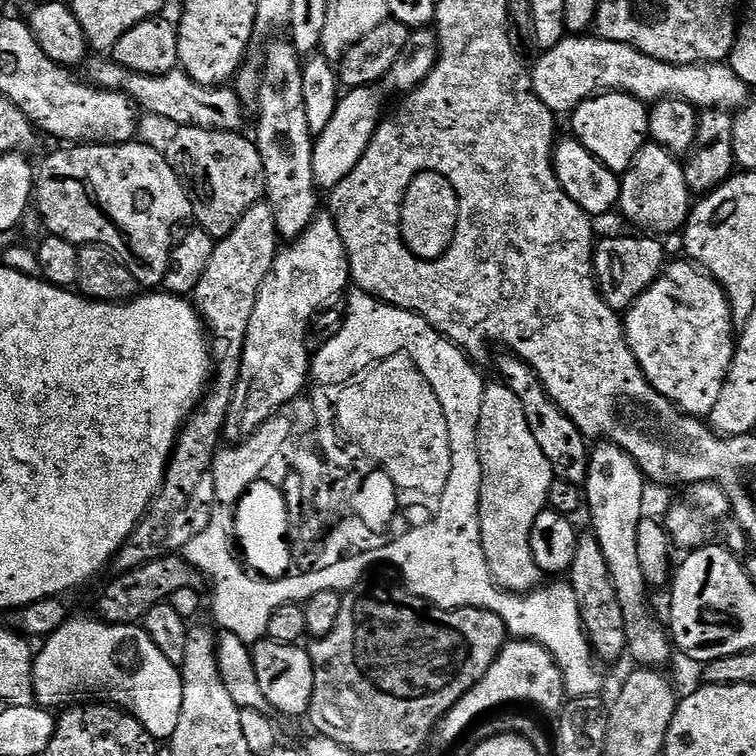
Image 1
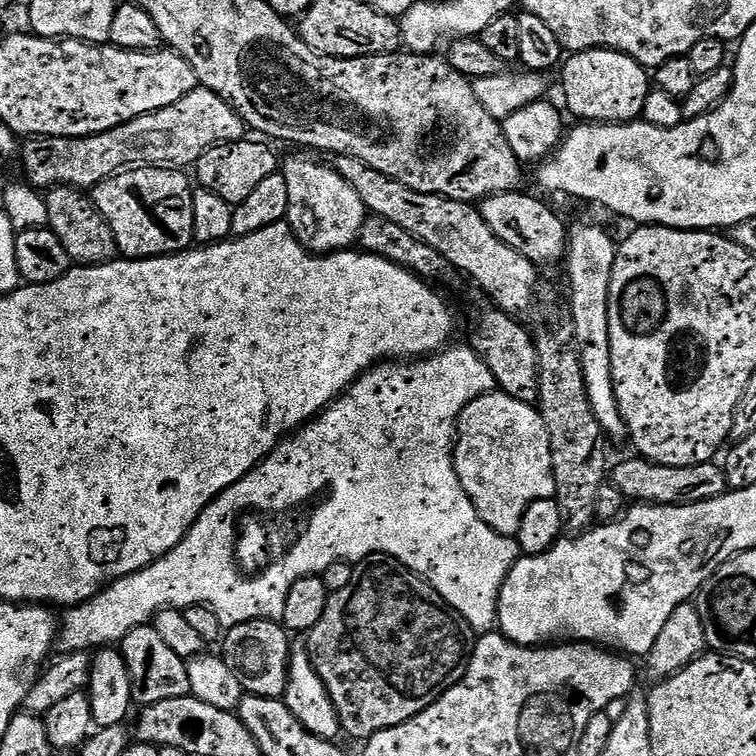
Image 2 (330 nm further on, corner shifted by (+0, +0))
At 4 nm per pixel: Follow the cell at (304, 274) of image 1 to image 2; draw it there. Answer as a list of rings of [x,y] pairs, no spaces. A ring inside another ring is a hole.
[[[292,156],[285,164],[283,161],[282,171],[286,178],[288,195],[286,223],[296,241],[313,254],[351,249],[359,241],[360,226],[366,215],[358,192],[342,178],[331,163],[319,164],[316,160]]]

